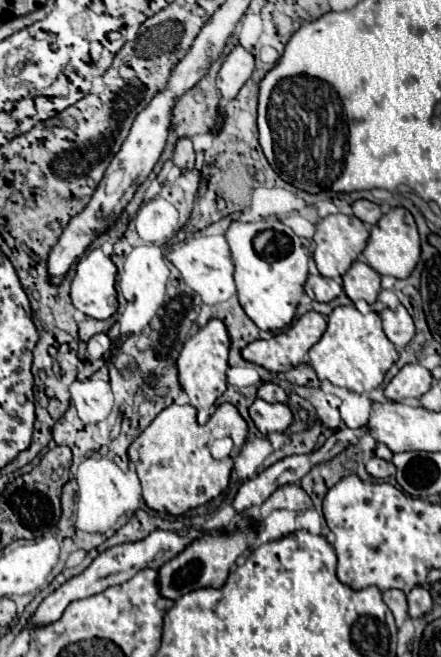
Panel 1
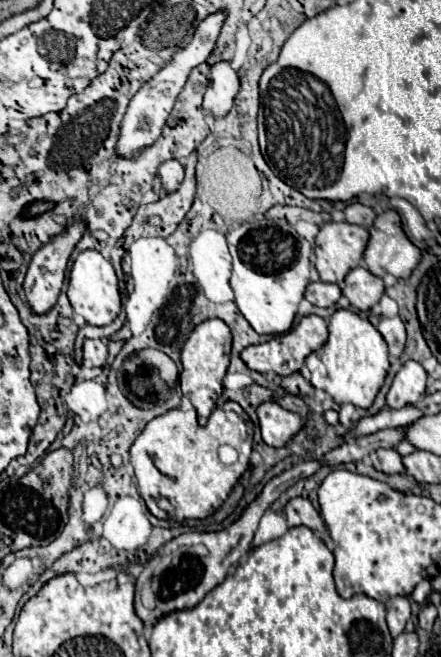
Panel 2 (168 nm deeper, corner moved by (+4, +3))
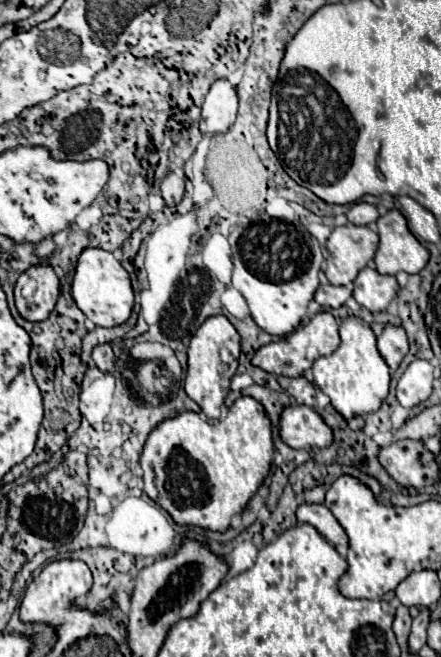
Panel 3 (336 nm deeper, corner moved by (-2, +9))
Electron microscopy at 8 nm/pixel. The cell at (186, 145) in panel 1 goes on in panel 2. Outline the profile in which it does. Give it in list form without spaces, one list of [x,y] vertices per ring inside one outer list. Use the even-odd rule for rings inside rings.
[[[168,159],[160,165],[158,173],[166,191],[176,191],[184,179],[184,165],[178,159]]]

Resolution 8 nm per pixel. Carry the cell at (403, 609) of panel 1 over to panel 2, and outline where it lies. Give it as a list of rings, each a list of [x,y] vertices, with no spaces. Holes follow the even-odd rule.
[[[404,595],[390,597],[390,603],[386,607],[386,621],[388,621],[388,629],[390,629],[392,637],[398,637],[404,631],[404,625],[410,617],[412,617],[410,599]]]

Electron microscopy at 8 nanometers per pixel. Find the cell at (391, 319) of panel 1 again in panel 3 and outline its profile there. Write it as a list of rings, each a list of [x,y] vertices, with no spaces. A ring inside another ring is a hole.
[[[384,327],[378,337],[378,353],[386,361],[386,365],[396,371],[402,357],[408,353],[408,339],[402,327]]]

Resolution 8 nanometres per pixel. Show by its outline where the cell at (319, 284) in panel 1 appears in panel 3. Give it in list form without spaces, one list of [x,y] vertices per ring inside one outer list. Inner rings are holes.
[[[320,285],[316,291],[316,301],[322,307],[332,307],[332,309],[342,307],[350,297],[352,297],[350,289],[336,287],[336,285]]]

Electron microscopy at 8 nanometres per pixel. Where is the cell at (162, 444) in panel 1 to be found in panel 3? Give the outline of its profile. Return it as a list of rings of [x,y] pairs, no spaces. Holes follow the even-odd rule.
[[[240,397],[222,421],[208,421],[204,415],[184,411],[174,419],[160,423],[152,429],[144,445],[140,465],[144,469],[144,491],[152,501],[158,503],[156,475],[166,477],[166,489],[172,489],[174,485],[176,491],[170,491],[170,499],[160,505],[176,523],[224,533],[230,527],[232,515],[240,515],[264,483],[272,469],[272,459],[272,423],[264,407],[252,397]],[[182,455],[188,455],[188,471],[178,467],[178,461],[184,461]]]

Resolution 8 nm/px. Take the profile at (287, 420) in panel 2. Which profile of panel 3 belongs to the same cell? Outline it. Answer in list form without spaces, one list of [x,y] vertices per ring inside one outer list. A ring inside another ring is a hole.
[[[306,405],[286,407],[280,419],[280,437],[292,449],[324,449],[334,441],[322,415]]]

